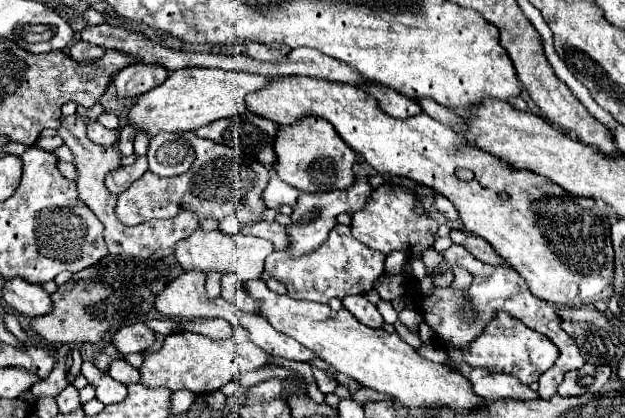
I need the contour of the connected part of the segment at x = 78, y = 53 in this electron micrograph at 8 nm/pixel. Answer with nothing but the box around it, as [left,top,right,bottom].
[70,41,106,61]

